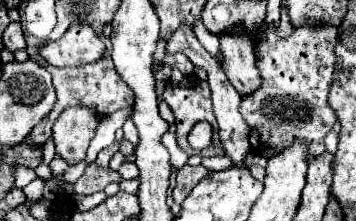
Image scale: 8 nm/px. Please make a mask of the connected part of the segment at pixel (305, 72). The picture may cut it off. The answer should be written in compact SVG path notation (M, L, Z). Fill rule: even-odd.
M303 24L295 26L289 36L279 36L277 30L261 28L255 32L257 68L261 72L261 88L243 96L239 112L249 126L251 150L259 156L273 158L293 146L293 142L305 142L307 156L315 158L325 152L323 138L337 122L335 112L327 104L329 84L333 82L337 28L329 24ZM299 94L299 98L289 98Z

